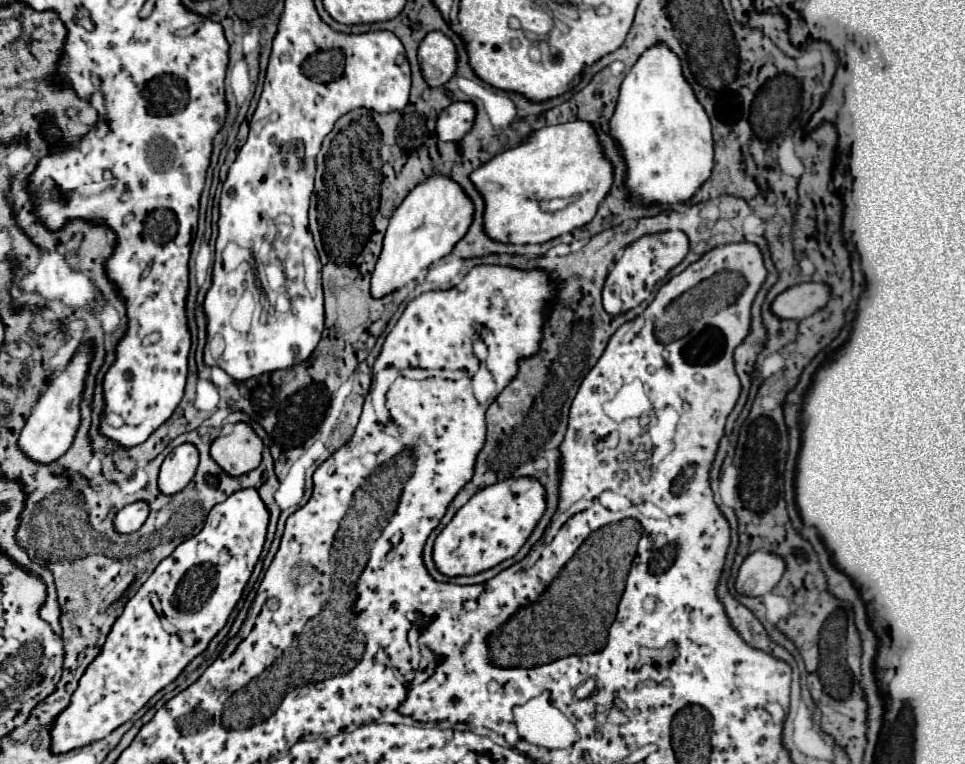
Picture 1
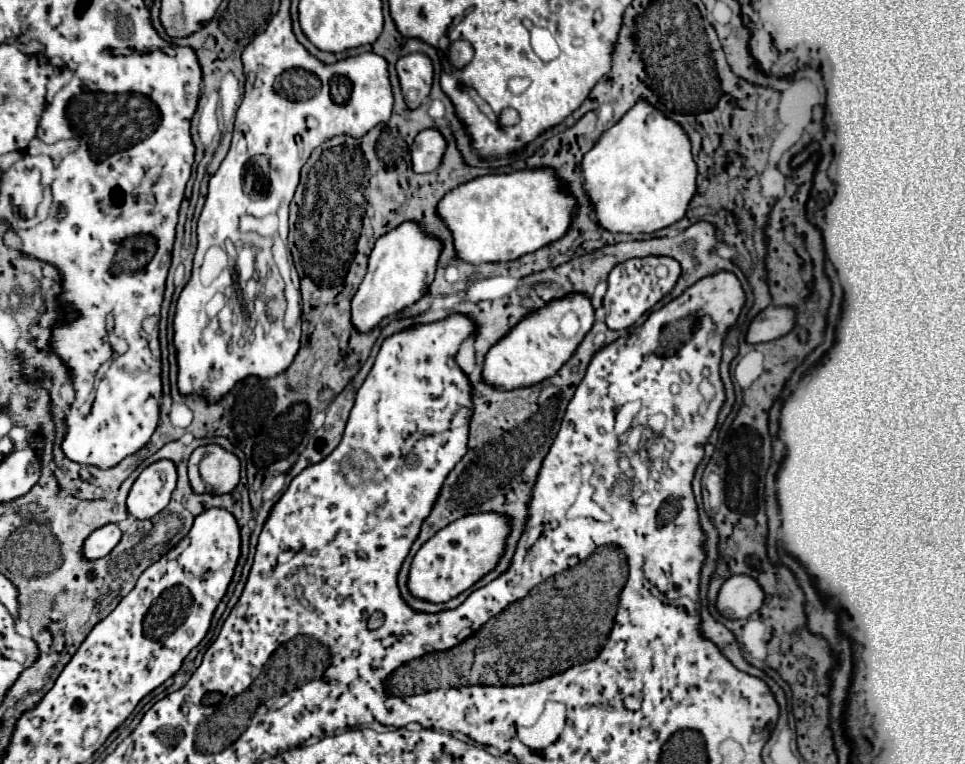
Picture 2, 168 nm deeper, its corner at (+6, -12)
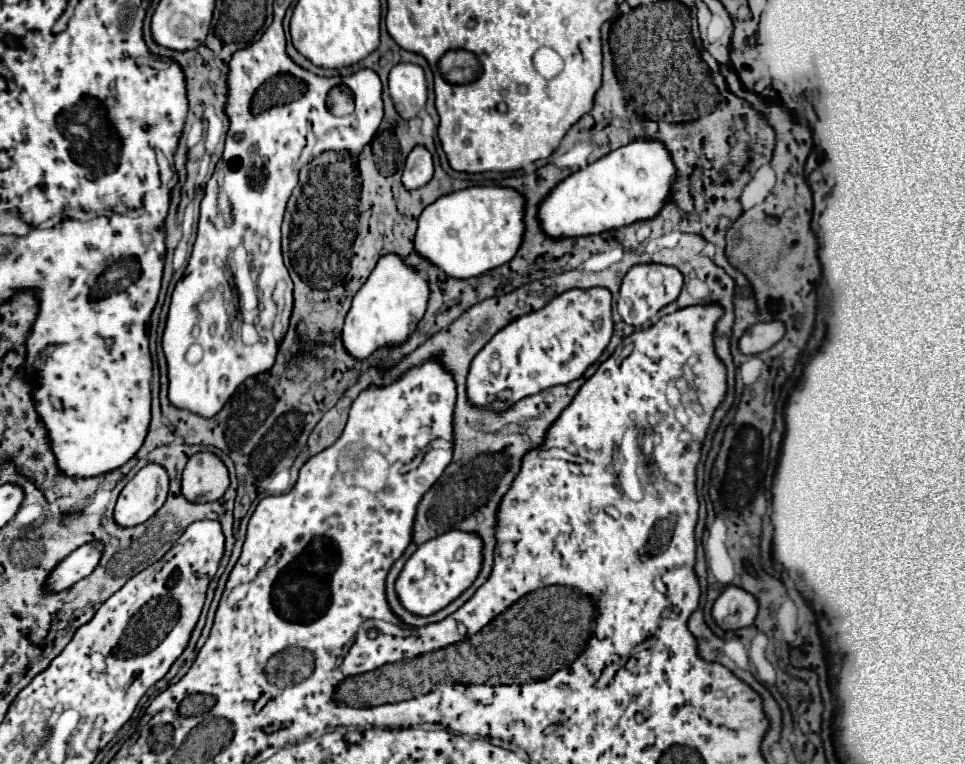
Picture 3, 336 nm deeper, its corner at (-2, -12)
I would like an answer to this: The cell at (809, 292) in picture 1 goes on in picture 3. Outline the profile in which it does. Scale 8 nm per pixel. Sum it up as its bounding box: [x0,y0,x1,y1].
[739,322,785,356]

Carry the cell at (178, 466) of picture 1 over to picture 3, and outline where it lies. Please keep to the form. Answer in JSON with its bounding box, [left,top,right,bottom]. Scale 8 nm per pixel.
[113,464,169,528]

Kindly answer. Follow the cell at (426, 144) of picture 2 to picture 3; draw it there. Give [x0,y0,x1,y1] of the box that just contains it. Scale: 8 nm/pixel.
[401,146,433,190]

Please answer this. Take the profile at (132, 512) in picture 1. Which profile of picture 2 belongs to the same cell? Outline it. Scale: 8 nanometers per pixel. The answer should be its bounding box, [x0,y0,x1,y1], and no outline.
[83,524,121,558]

